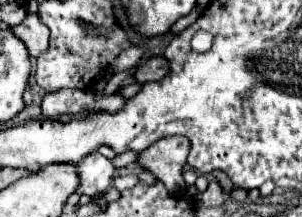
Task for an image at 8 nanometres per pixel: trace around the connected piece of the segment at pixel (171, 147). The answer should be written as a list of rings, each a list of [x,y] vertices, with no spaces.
[[[163,137],[149,149],[141,151],[139,163],[143,169],[161,179],[169,193],[177,195],[187,189],[185,181],[181,181],[181,169],[187,163],[189,151],[191,143],[187,137]]]

